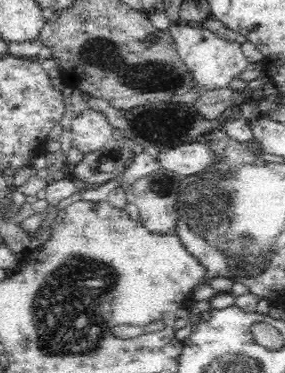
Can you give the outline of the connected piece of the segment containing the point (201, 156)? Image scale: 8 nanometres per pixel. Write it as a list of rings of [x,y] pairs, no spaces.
[[[204,140],[180,143],[175,147],[159,149],[157,163],[160,167],[175,172],[179,177],[200,172],[211,164],[216,154]]]

